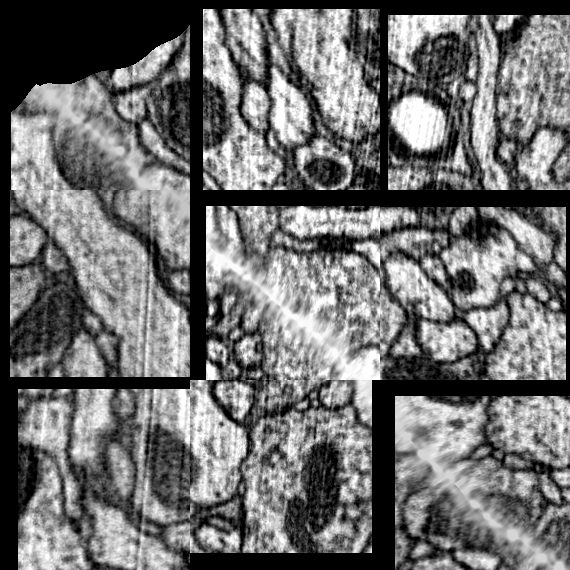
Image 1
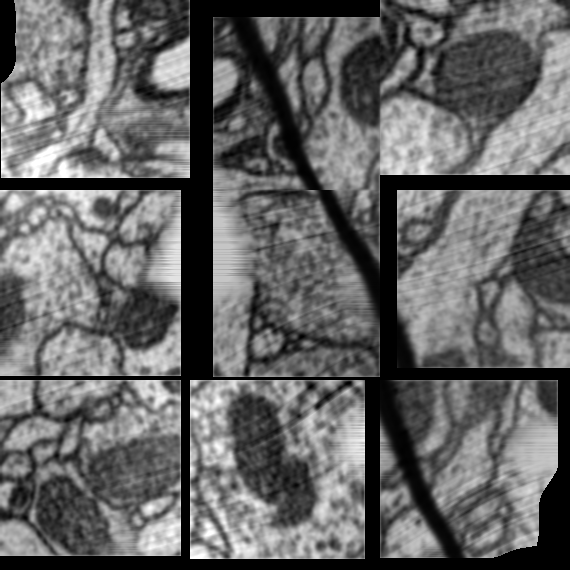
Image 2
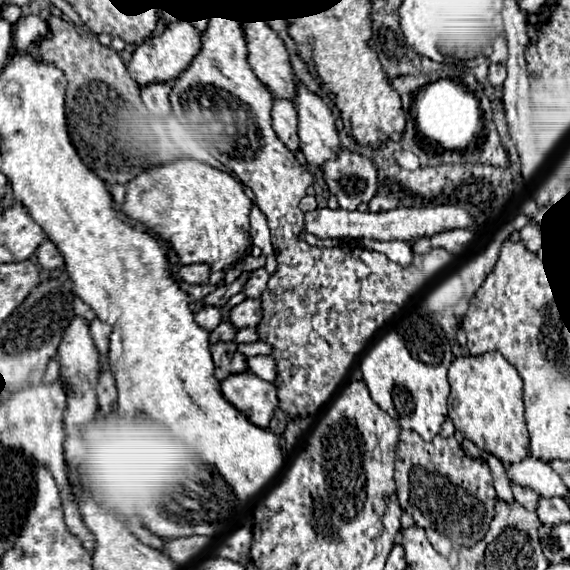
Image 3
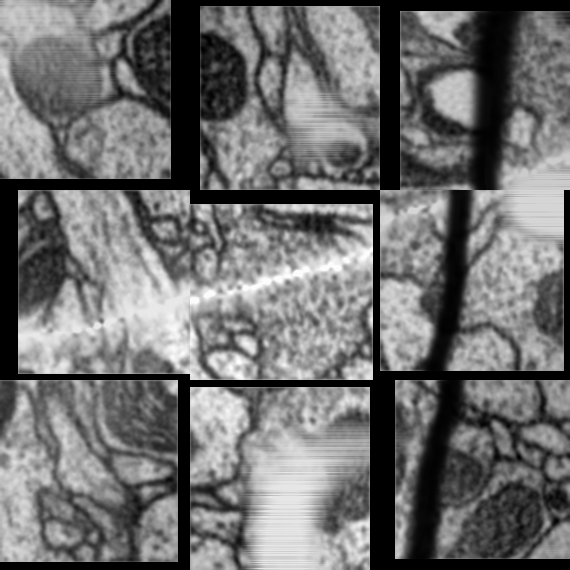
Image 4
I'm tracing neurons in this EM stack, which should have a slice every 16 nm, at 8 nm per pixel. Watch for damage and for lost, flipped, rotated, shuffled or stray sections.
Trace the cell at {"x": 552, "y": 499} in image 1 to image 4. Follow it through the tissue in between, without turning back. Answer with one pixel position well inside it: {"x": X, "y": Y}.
{"x": 503, "y": 433}

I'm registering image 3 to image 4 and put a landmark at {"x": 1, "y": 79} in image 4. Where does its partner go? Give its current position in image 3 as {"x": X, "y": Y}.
{"x": 54, "y": 124}

